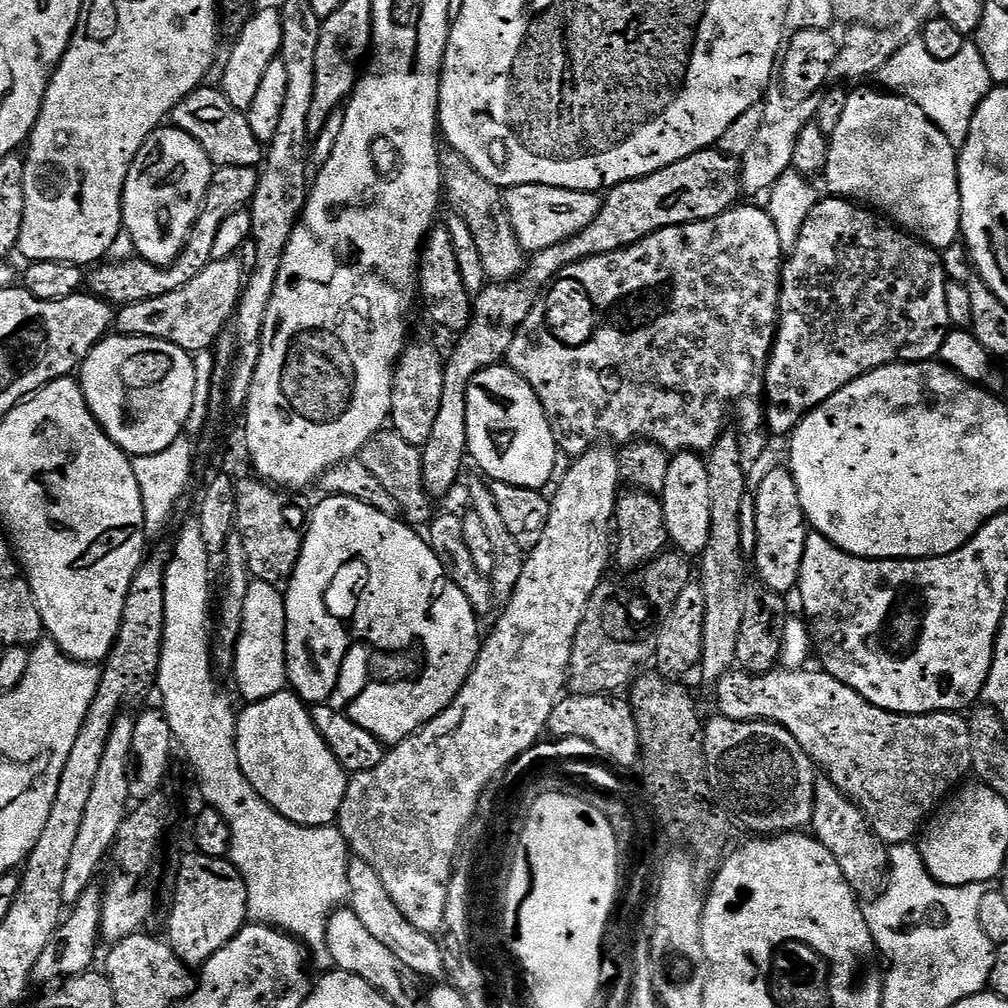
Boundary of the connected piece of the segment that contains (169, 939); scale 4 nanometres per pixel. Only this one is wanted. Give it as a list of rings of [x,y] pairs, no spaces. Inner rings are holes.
[[[191,855],[181,862],[176,872],[176,893],[168,912],[166,943],[181,962],[196,970],[243,930],[248,920],[248,895],[246,882],[231,859]]]

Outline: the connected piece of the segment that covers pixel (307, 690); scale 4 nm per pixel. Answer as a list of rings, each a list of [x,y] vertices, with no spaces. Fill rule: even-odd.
[[[324,496],[321,501],[316,509],[315,507],[311,509],[302,542],[302,550],[298,558],[298,566],[294,566],[294,574],[288,579],[284,592],[288,684],[291,691],[309,705],[323,704],[331,697],[333,701],[340,700],[336,702],[347,706],[352,698],[358,694],[358,688],[368,688],[368,692],[364,692],[364,696],[360,696],[360,704],[356,704],[356,708],[346,708],[348,717],[358,726],[362,726],[362,730],[370,730],[370,734],[374,734],[374,738],[378,738],[381,744],[385,746],[401,744],[407,736],[413,736],[419,728],[424,728],[438,714],[442,714],[442,710],[446,710],[446,706],[450,706],[450,702],[454,702],[458,690],[462,690],[462,686],[480,653],[482,631],[480,632],[479,626],[476,625],[478,617],[470,606],[466,594],[462,594],[462,590],[458,590],[455,582],[448,577],[442,562],[438,562],[438,558],[432,547],[429,546],[427,539],[421,533],[419,536],[416,533],[419,531],[413,525],[405,524],[403,519],[395,516],[382,514],[380,511],[374,510],[374,506],[366,506],[366,502],[358,502],[354,498]],[[352,636],[368,636],[368,640],[376,640],[376,644],[396,644],[398,654],[402,654],[402,658],[396,658],[394,654],[358,654],[358,656],[342,662],[340,656],[344,656],[344,648],[348,648],[348,640],[352,640]],[[336,664],[342,664],[338,690],[334,690],[332,685],[332,680],[336,680]]]

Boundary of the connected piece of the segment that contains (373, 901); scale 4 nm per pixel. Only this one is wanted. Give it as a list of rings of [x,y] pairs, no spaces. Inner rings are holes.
[[[353,857],[348,864],[347,870],[348,884],[348,906],[352,912],[358,915],[365,926],[382,946],[388,950],[400,962],[405,963],[408,969],[414,970],[423,979],[432,979],[432,982],[439,981],[445,977],[443,968],[442,952],[440,952],[437,939],[427,932],[418,930],[394,905],[393,899],[386,893],[386,886],[382,883],[382,878],[378,877],[374,868],[364,859]]]

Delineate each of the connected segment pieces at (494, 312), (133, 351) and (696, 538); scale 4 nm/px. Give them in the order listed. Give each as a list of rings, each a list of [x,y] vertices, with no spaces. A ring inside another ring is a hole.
[[[715,147],[704,148],[654,174],[627,180],[607,189],[598,216],[590,222],[590,226],[586,226],[586,230],[535,253],[515,280],[492,282],[479,292],[472,306],[470,322],[459,333],[457,340],[460,341],[453,346],[452,353],[447,353],[444,361],[442,406],[438,406],[434,430],[430,430],[430,438],[422,446],[422,482],[428,495],[442,498],[461,479],[460,467],[468,456],[466,390],[474,374],[493,368],[507,357],[510,342],[514,342],[514,334],[520,329],[520,324],[526,322],[538,297],[562,269],[580,260],[589,260],[592,256],[629,248],[663,228],[721,216],[741,196],[739,163]]]
[[[109,334],[95,344],[78,369],[80,389],[88,408],[109,438],[129,457],[158,454],[184,432],[194,403],[195,362],[193,357],[170,342],[141,336]]]
[[[678,452],[669,459],[662,503],[669,541],[685,557],[699,557],[710,538],[710,474],[697,453]]]

